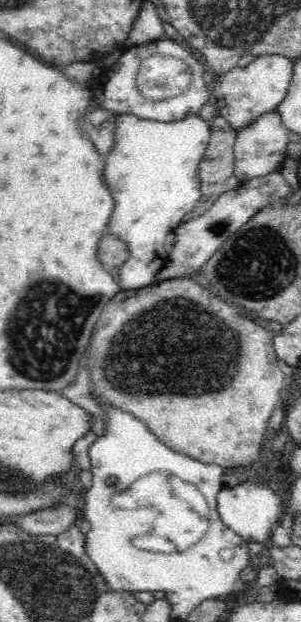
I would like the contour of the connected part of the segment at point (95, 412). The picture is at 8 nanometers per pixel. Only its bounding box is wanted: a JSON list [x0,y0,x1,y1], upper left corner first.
[56,367,108,421]

